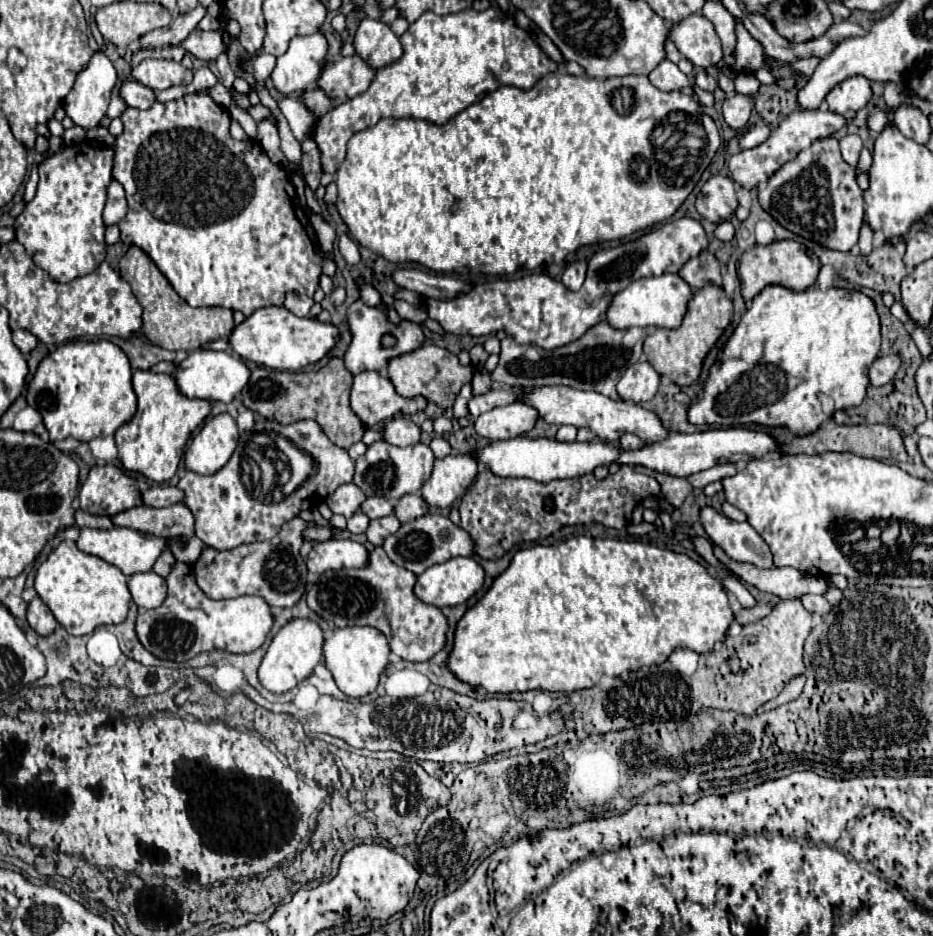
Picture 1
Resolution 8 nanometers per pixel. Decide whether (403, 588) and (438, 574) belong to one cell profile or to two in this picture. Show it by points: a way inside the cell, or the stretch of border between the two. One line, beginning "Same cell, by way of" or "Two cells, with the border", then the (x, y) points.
Two cells, with the border (418, 576), (417, 582), (414, 586), (415, 595), (421, 601), (423, 601), (423, 603), (428, 603), (429, 605), (434, 605), (435, 607), (441, 608)

